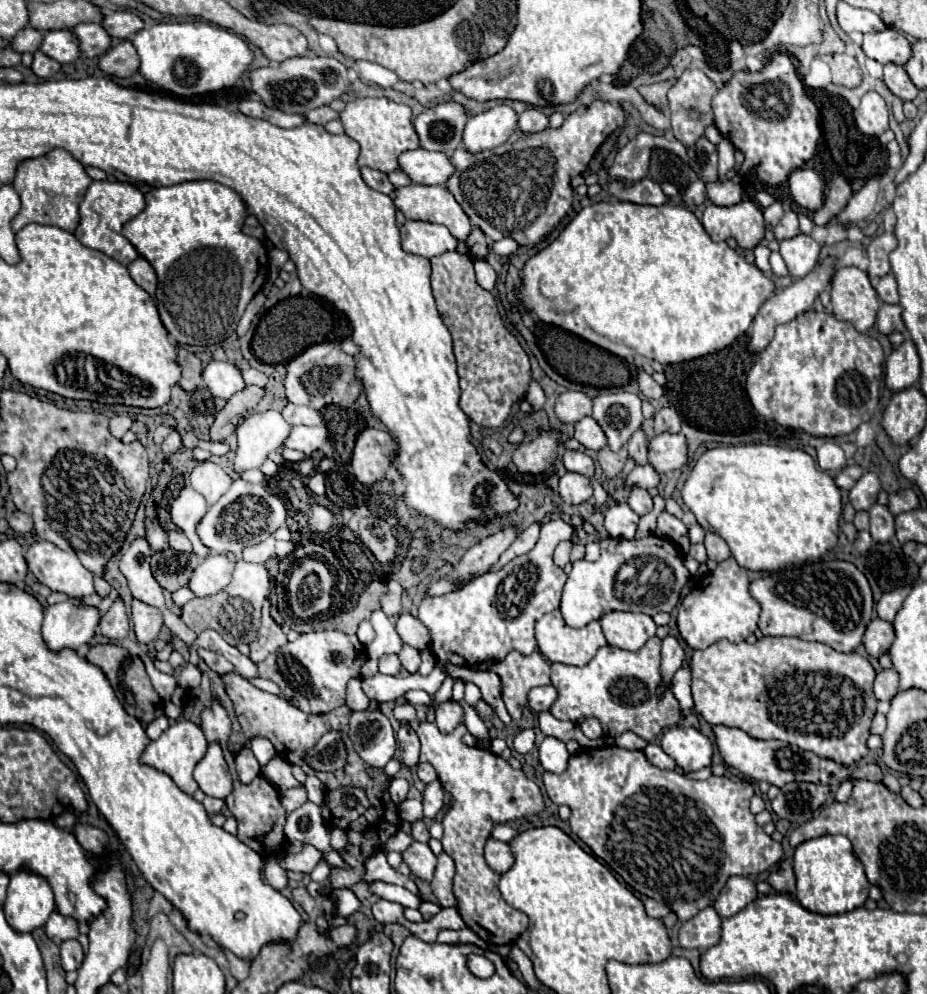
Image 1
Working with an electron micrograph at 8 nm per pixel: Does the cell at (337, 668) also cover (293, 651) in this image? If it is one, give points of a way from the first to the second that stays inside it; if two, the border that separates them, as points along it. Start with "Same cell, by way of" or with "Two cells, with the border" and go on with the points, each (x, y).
Same cell, by way of (336, 671), (316, 655)

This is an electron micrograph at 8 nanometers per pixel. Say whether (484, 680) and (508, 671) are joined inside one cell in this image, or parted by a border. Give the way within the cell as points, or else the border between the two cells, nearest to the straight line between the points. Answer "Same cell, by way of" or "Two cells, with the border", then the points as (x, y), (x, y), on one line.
Two cells, with the border (492, 670), (500, 677), (500, 680), (502, 681), (502, 696), (508, 714), (510, 714), (510, 716), (513, 718), (514, 723)

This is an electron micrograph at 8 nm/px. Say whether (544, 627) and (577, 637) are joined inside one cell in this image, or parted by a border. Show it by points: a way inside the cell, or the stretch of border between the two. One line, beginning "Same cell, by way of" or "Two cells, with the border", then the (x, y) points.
Same cell, by way of (560, 635)

